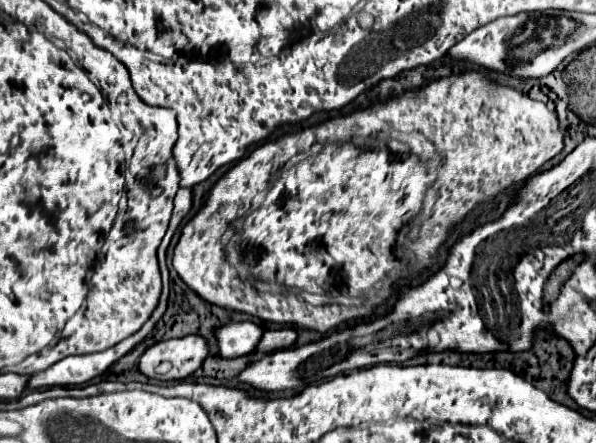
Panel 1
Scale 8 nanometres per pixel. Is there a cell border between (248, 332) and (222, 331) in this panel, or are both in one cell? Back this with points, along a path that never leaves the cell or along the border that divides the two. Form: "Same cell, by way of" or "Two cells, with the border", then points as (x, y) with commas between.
Same cell, by way of (235, 333)

